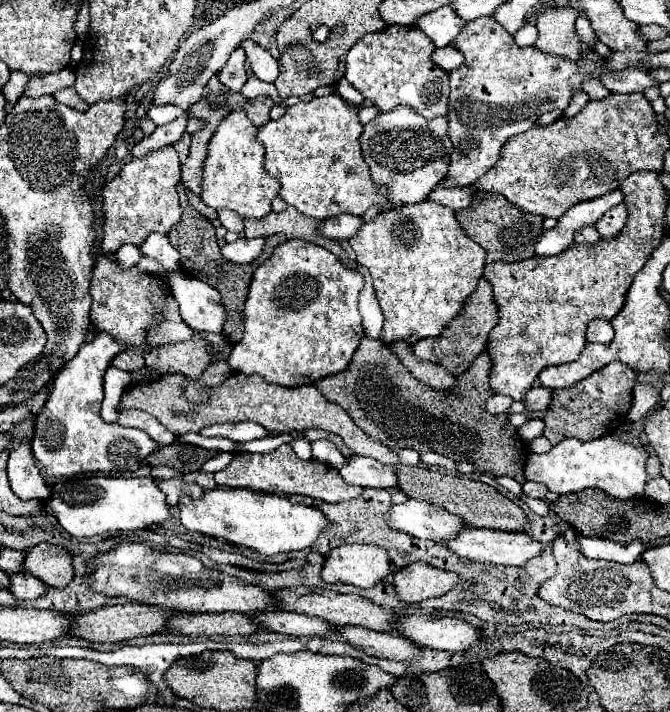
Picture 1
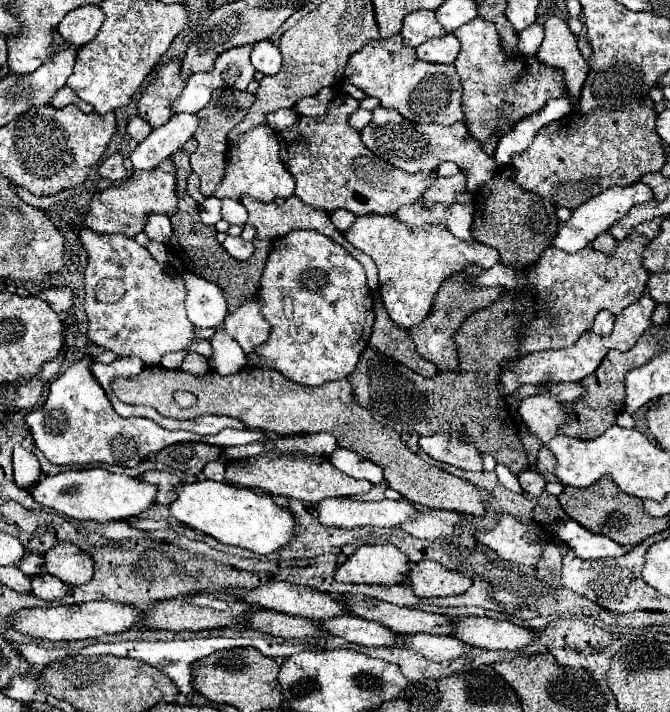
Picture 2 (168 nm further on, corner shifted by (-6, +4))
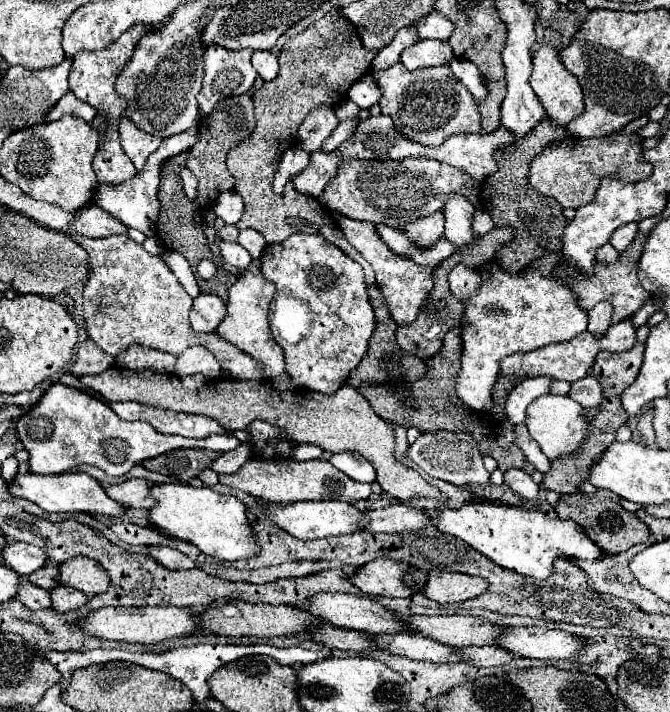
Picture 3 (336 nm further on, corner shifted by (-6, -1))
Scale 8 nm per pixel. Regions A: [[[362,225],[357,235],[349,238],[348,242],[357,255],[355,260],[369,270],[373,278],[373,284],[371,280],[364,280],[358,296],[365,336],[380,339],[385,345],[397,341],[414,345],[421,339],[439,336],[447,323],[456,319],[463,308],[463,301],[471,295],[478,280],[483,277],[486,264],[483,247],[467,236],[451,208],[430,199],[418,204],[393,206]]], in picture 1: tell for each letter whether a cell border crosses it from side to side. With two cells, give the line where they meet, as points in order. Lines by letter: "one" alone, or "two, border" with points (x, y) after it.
A: two, border (373, 284), (375, 297), (383, 317), (379, 338)

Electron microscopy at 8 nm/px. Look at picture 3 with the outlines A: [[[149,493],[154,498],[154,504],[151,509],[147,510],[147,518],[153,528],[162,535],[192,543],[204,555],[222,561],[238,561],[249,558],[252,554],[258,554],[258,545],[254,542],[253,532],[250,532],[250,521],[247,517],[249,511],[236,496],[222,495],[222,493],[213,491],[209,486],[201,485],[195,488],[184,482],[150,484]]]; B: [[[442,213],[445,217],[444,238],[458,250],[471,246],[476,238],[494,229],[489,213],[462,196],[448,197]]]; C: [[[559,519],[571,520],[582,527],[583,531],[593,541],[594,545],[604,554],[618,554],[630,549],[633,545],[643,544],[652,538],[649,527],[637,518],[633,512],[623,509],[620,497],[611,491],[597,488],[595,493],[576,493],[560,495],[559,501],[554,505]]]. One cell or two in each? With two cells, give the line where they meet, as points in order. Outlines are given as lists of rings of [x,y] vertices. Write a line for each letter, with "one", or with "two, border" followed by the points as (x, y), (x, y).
A: one
B: two, border (477, 207), (472, 214), (471, 221), (473, 233), (476, 237)
C: one

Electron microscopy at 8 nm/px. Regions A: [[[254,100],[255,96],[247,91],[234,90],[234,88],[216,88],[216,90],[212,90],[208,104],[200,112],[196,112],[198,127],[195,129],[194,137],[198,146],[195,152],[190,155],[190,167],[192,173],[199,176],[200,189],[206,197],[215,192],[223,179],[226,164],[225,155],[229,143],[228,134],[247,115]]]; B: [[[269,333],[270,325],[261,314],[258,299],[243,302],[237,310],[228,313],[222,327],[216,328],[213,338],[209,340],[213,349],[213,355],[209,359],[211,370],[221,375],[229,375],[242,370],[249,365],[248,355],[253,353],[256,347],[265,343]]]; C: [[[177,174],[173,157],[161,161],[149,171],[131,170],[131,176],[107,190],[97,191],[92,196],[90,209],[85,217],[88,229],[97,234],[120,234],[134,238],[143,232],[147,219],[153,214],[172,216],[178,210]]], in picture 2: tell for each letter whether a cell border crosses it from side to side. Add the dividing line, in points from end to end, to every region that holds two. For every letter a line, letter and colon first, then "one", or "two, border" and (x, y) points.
A: one
B: two, border (223, 326), (236, 341), (247, 355)
C: one

